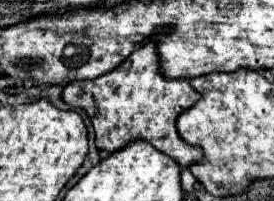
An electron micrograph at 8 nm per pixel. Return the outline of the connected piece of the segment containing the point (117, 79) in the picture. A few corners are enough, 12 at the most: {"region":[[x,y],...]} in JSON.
{"region":[[150,40],[96,80],[64,86],[96,146],[148,140],[180,166],[202,158],[176,118],[200,100],[160,72]]}

